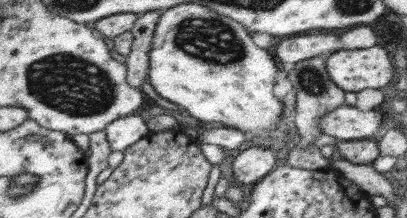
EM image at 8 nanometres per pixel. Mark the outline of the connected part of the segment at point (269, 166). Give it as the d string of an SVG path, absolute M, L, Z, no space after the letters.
M263 147L246 148L232 161L236 184L245 190L255 185L275 169L281 156L276 151Z

